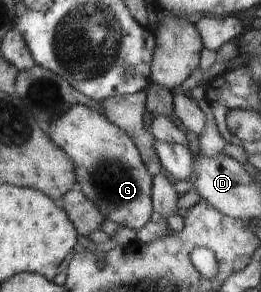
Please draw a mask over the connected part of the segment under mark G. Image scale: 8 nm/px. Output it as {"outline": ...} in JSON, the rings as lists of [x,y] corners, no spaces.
{"outline":[[[72,104],[52,120],[46,134],[72,159],[73,165],[76,166],[76,183],[81,185],[85,196],[98,206],[104,219],[110,219],[136,232],[150,221],[153,211],[153,176],[148,172],[136,144],[125,130],[107,119],[102,111],[96,111],[84,104]]]}

